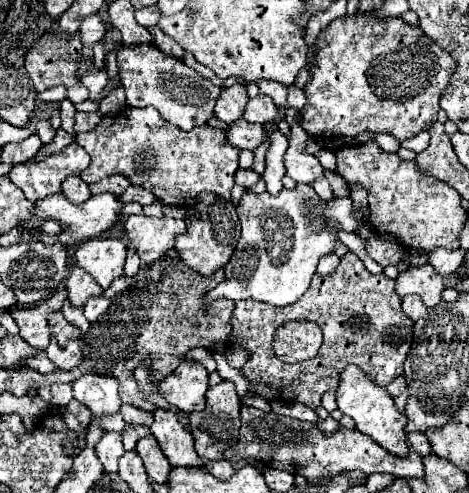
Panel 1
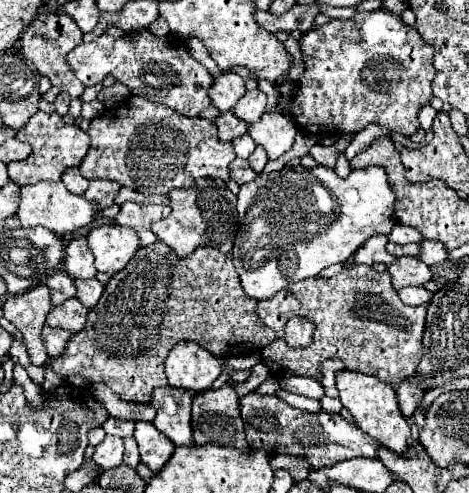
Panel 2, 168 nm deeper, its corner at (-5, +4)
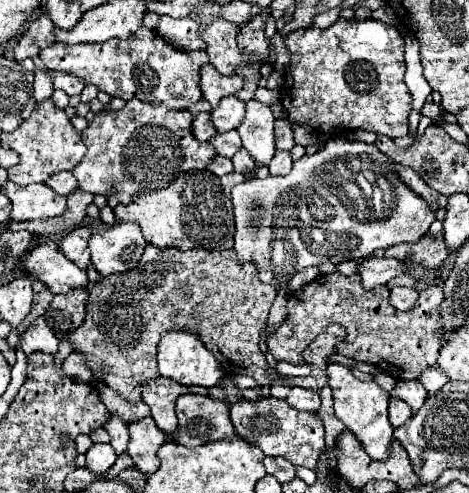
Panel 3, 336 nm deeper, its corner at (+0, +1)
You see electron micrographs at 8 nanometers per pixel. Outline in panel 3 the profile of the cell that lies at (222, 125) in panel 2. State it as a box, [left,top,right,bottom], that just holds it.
[192,113,218,141]

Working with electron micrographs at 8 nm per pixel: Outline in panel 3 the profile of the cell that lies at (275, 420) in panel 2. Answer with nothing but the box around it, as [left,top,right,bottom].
[230,397,324,471]

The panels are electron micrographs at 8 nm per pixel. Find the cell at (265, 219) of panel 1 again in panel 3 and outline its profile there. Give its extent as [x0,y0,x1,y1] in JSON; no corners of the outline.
[232,139,434,289]

